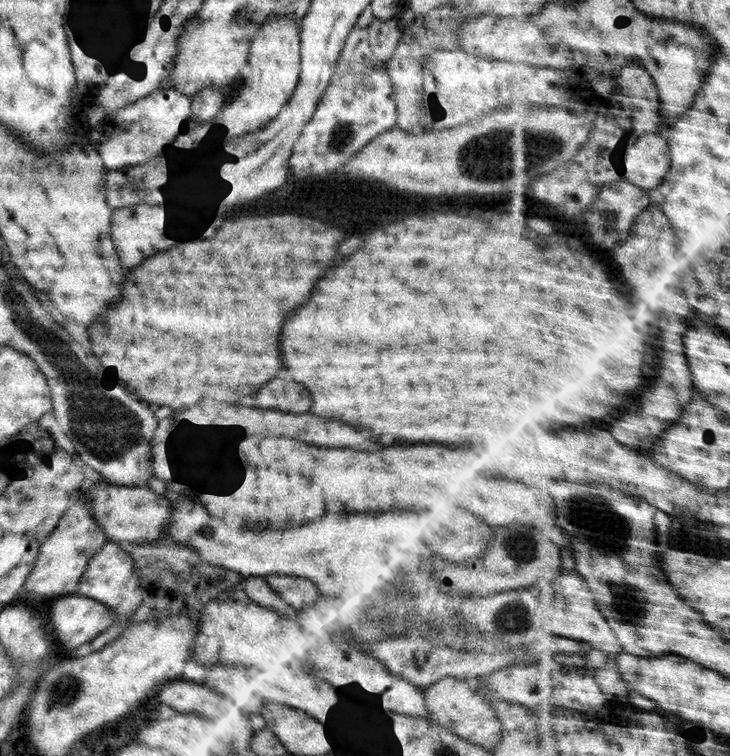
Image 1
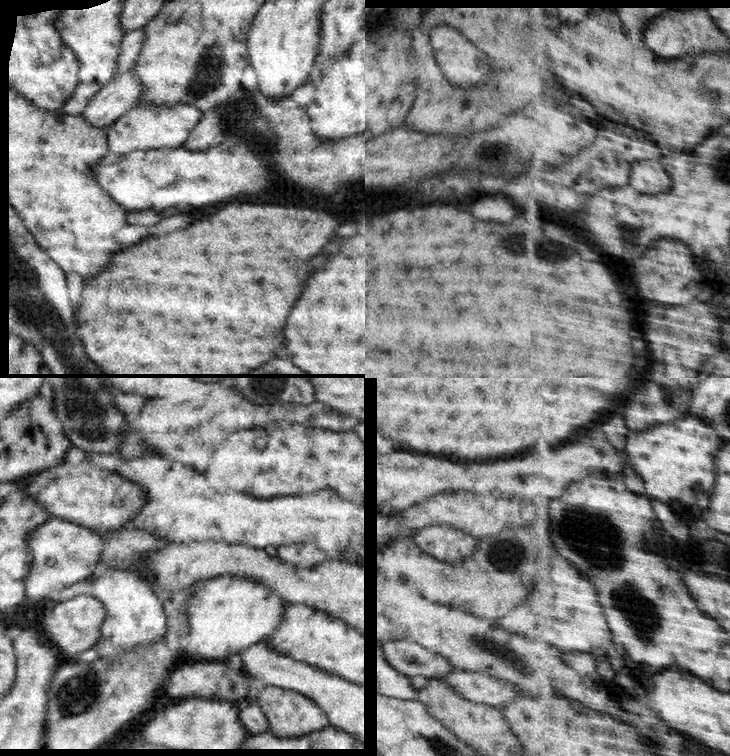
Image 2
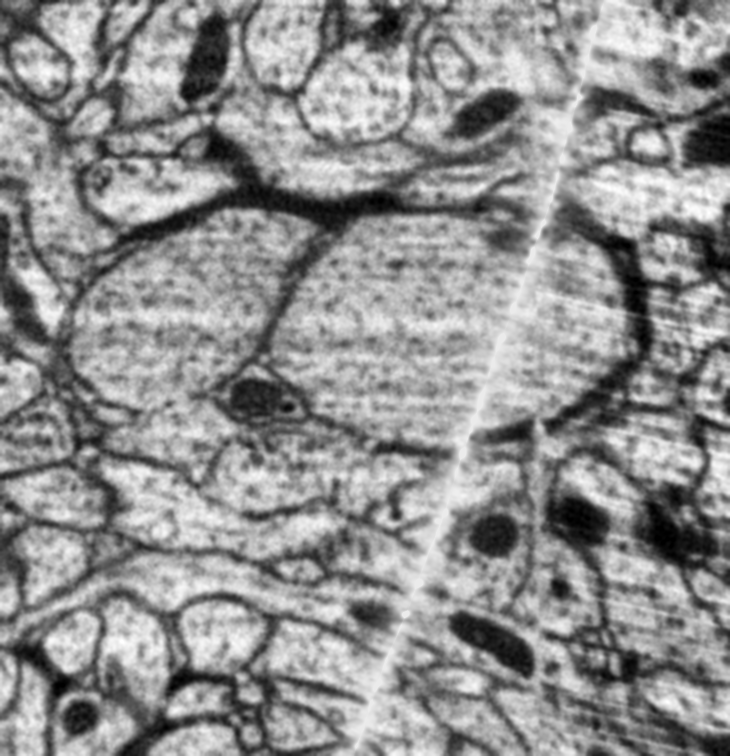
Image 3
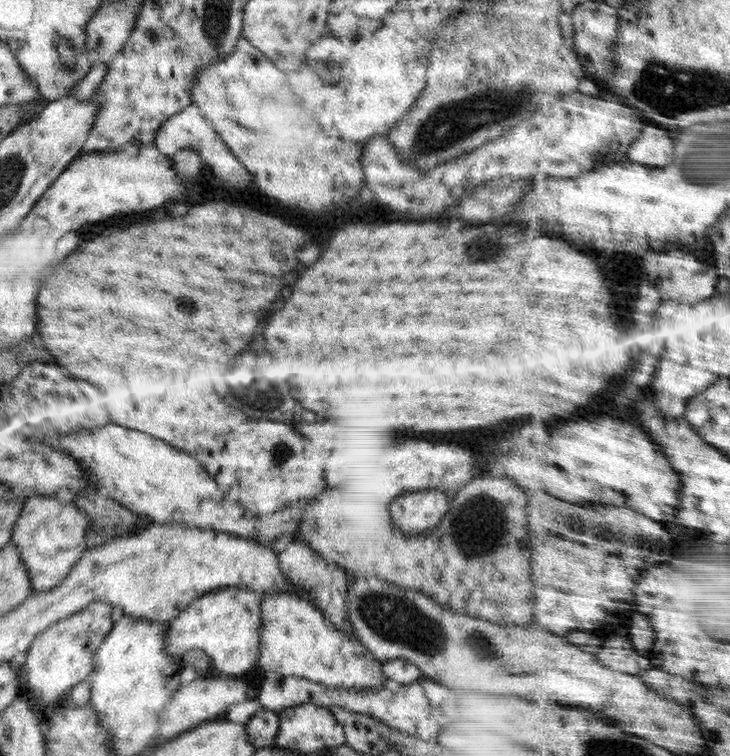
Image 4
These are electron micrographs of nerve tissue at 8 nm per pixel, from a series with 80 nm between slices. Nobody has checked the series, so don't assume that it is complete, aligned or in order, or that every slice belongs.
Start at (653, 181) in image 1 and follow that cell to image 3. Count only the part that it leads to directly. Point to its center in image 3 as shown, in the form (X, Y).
(648, 147)

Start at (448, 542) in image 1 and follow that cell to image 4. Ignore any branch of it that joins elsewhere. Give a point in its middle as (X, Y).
(420, 510)

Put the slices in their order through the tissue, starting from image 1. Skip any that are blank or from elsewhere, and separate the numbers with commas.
1, 2, 3, 4

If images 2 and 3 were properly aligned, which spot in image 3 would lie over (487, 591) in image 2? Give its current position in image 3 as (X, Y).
(483, 577)

